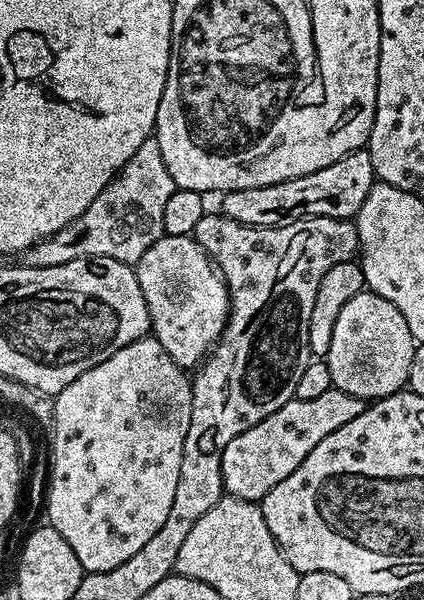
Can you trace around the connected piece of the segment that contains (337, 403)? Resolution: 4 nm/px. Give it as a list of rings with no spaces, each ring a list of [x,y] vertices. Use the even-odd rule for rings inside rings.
[[[334,387],[329,388],[327,394],[319,394],[319,398],[289,400],[279,410],[275,410],[275,414],[251,426],[251,430],[235,434],[235,438],[227,442],[227,450],[223,450],[221,459],[221,477],[225,483],[225,492],[240,500],[260,502],[268,492],[275,490],[275,486],[279,486],[279,482],[283,482],[283,478],[287,478],[287,474],[295,474],[299,462],[303,462],[303,458],[307,458],[307,454],[311,454],[311,450],[315,450],[315,446],[319,446],[319,442],[323,442],[327,434],[332,434],[334,430],[339,430],[339,426],[351,422],[351,418],[363,414],[365,405],[366,401]]]

